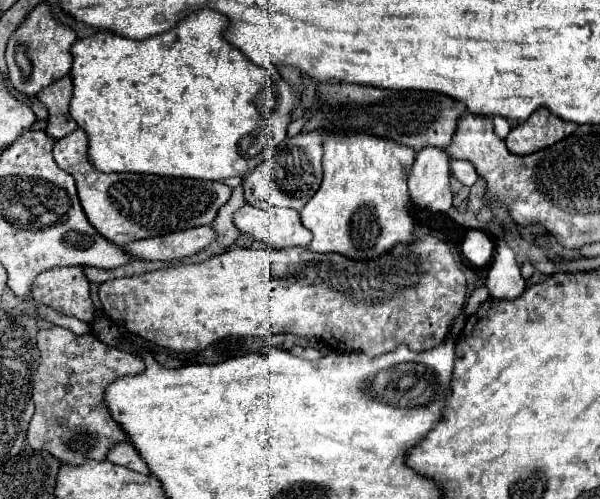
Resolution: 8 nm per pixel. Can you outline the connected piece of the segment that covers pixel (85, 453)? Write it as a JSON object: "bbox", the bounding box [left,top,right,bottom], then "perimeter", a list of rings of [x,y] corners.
{"bbox":[28,326,146,464],"perimeter":[[[60,326],[40,330],[38,332],[38,348],[40,348],[42,360],[40,360],[36,376],[34,376],[32,400],[36,404],[36,412],[30,420],[28,444],[34,450],[50,452],[62,464],[84,464],[84,460],[106,460],[106,456],[114,444],[130,440],[128,434],[122,430],[122,426],[118,422],[114,422],[114,418],[108,412],[108,406],[104,402],[106,386],[118,378],[140,374],[146,368],[144,362],[130,352],[122,352],[118,348],[108,348],[104,342],[100,342],[98,338],[94,338],[90,334],[84,334],[82,338],[78,338],[78,336],[74,336],[72,330],[60,328]]]}

